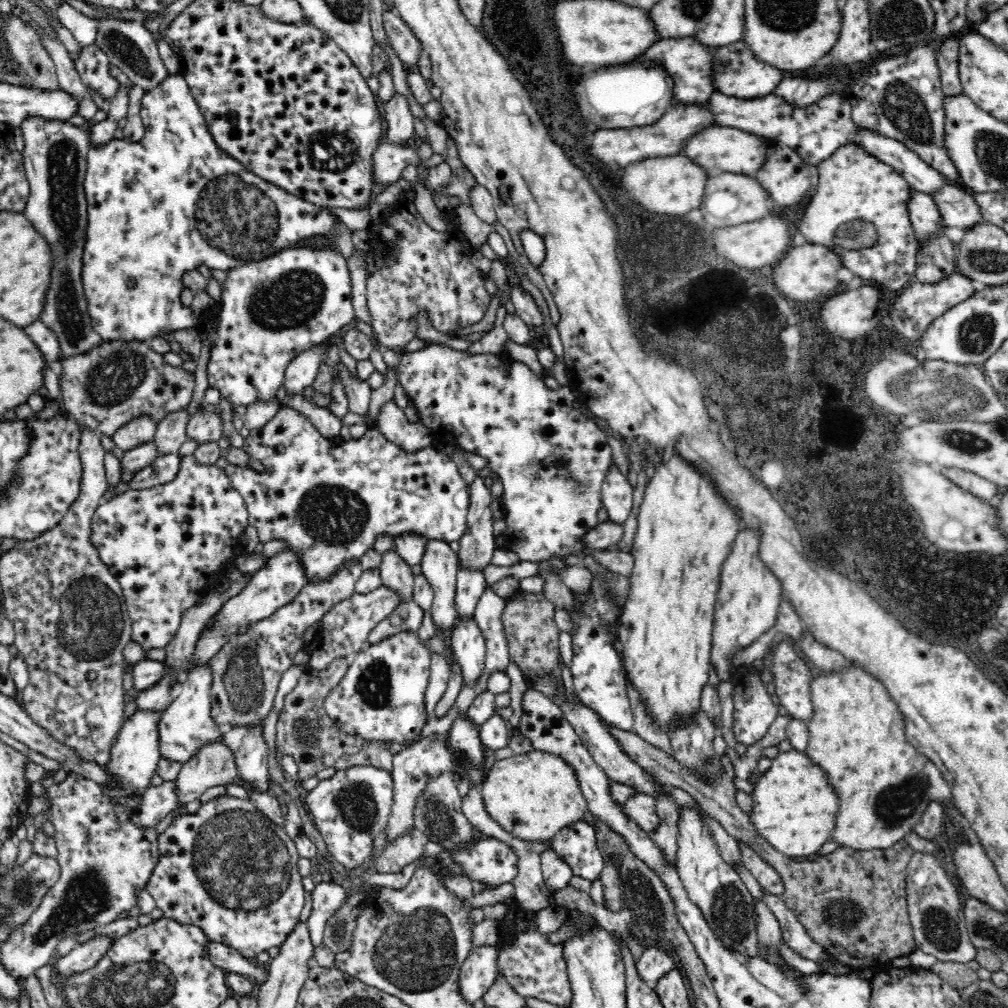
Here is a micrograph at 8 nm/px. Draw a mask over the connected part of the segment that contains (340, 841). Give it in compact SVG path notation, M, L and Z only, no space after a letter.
M352 766L337 770L330 779L320 780L309 793L303 793L302 803L316 830L322 835L328 852L346 869L356 869L371 859L374 839L385 832L393 804L393 777L387 770L374 766Z

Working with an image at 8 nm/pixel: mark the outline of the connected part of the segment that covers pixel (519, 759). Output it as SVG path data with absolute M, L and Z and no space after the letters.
M533 751L494 762L482 782L481 796L488 815L504 831L531 844L547 844L559 830L584 820L589 810L574 769L546 752Z

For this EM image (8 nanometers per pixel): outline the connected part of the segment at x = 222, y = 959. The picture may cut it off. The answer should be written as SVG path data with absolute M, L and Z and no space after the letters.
M208 942L206 952L212 965L226 973L236 973L248 976L255 981L264 982L267 978L264 966L254 965L252 961L242 956L238 950L219 942Z

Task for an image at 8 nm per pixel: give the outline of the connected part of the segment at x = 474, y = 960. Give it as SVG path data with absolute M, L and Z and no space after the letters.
M492 946L474 947L460 967L458 987L467 1004L483 999L498 976L498 953Z

